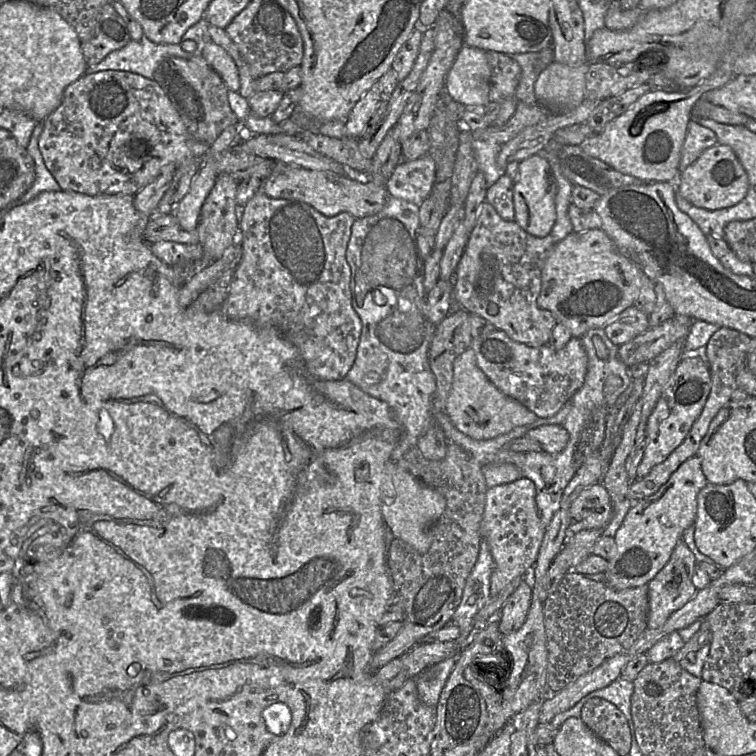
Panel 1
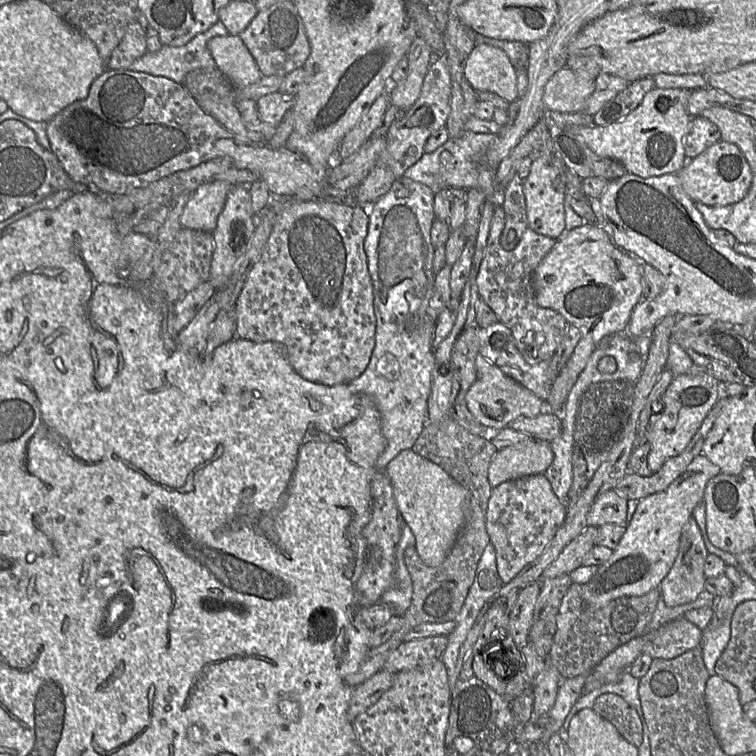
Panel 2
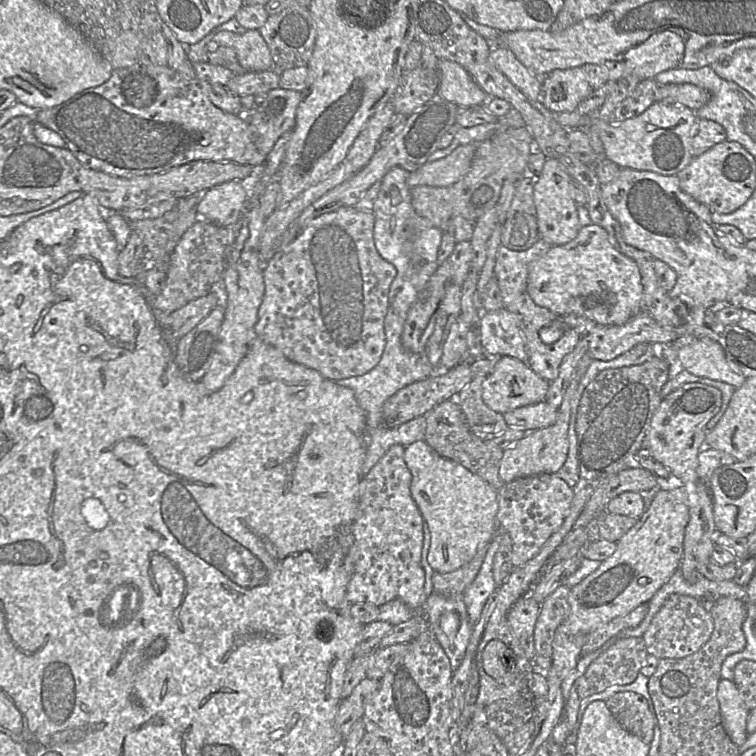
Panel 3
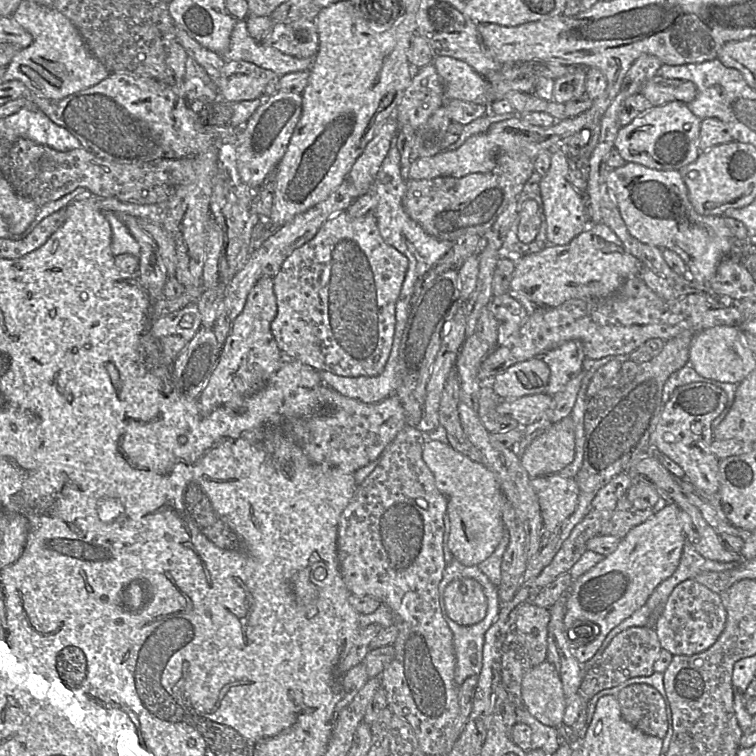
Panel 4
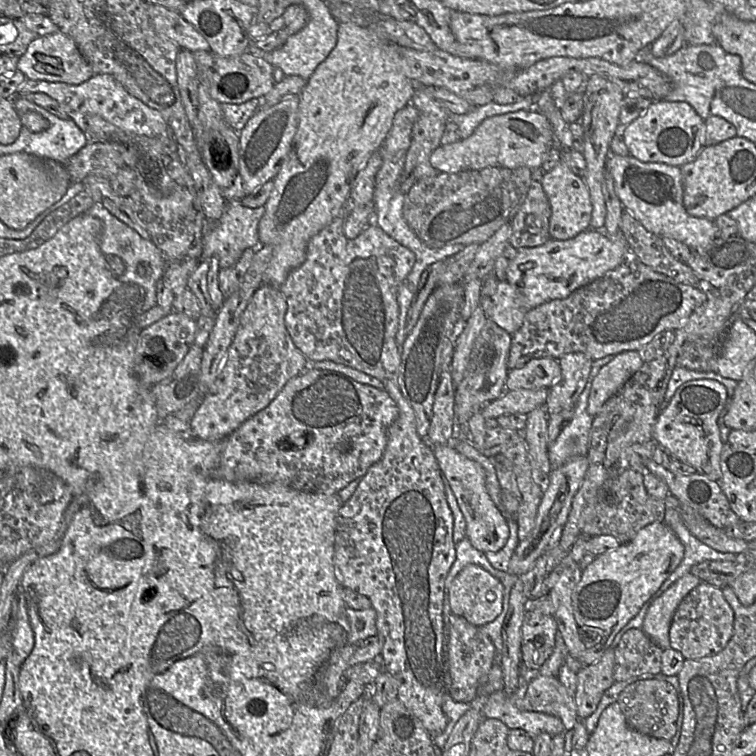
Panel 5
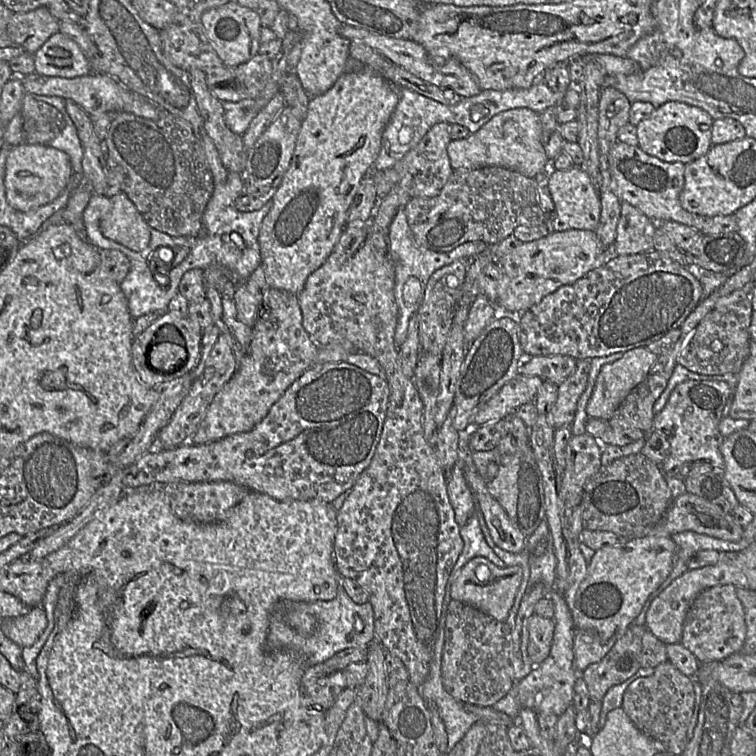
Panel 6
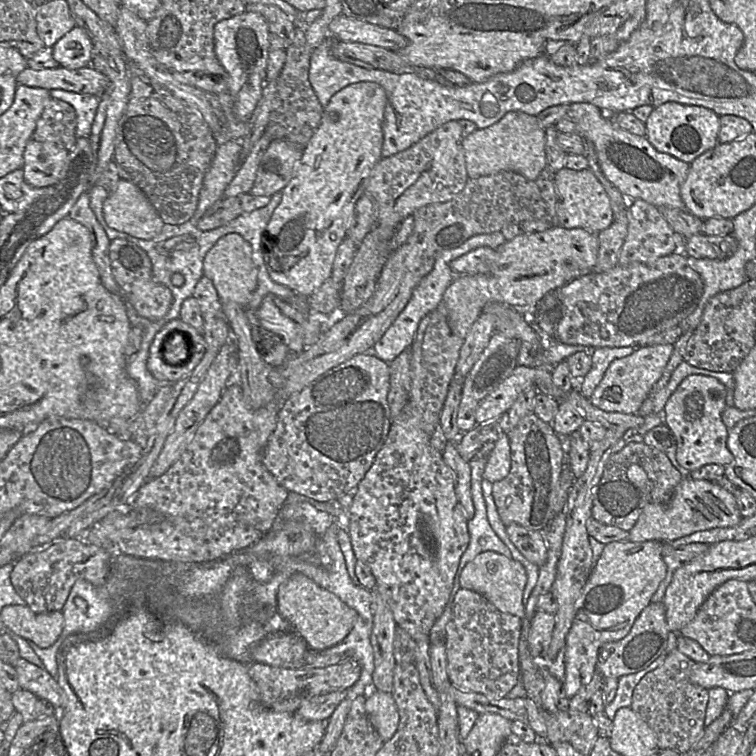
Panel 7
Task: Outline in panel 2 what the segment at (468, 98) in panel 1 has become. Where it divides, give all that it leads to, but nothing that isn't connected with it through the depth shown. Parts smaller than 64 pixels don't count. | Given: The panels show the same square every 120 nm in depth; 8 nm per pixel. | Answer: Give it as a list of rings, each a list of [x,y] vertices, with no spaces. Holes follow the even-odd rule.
[[[476,44],[467,58],[464,76],[476,92],[495,93],[508,103],[519,97],[517,70],[507,54],[497,47]]]

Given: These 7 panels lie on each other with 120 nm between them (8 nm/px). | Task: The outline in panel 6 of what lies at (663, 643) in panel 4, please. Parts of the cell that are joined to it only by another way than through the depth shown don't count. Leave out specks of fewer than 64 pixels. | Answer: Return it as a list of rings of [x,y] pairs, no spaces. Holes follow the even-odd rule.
[[[727,584],[702,591],[692,602],[683,622],[680,643],[702,664],[739,653],[746,638],[744,608],[736,595],[736,586]]]

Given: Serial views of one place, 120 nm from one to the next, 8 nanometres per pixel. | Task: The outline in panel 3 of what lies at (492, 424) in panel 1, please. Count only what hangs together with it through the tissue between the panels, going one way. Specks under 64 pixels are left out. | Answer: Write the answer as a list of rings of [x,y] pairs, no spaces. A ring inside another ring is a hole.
[[[500,356],[496,358],[493,372],[482,383],[482,399],[493,411],[505,414],[522,406],[546,400],[550,382],[537,375],[527,362],[516,358]]]

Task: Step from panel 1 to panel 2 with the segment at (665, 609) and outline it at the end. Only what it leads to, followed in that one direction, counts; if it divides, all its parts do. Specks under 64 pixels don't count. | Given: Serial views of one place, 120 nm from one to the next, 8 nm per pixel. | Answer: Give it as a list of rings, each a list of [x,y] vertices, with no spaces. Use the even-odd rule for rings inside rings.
[[[691,516],[683,527],[675,562],[658,588],[668,607],[693,602],[705,590],[707,555],[701,530]]]

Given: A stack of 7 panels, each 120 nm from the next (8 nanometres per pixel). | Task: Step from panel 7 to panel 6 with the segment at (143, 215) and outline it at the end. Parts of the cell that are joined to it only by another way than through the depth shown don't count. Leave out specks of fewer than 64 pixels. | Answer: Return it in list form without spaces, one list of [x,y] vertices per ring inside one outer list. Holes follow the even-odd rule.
[[[124,192],[111,199],[112,207],[102,218],[102,234],[132,251],[144,250],[151,238],[151,228]]]

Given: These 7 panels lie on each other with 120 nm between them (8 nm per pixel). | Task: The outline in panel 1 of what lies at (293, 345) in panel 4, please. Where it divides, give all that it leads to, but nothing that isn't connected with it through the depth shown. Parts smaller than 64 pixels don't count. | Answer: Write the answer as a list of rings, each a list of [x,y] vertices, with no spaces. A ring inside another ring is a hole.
[[[262,189],[241,207],[237,243],[242,249],[242,258],[235,268],[228,295],[221,306],[221,311],[231,320],[245,321],[259,328],[272,327],[279,330],[297,346],[309,374],[321,380],[341,380],[347,378],[353,366],[361,336],[362,324],[353,307],[351,268],[346,259],[347,246],[355,220],[356,218],[348,212],[341,212],[331,217],[324,216],[304,202],[271,198],[267,196]]]

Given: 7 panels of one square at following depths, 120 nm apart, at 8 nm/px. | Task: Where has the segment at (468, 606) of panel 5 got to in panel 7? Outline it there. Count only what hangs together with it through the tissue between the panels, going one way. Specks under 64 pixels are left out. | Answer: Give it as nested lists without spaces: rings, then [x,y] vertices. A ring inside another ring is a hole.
[[[484,551],[466,564],[459,578],[461,589],[469,589],[484,596],[499,611],[524,618],[523,591],[527,583],[524,566],[511,557],[494,551]]]

